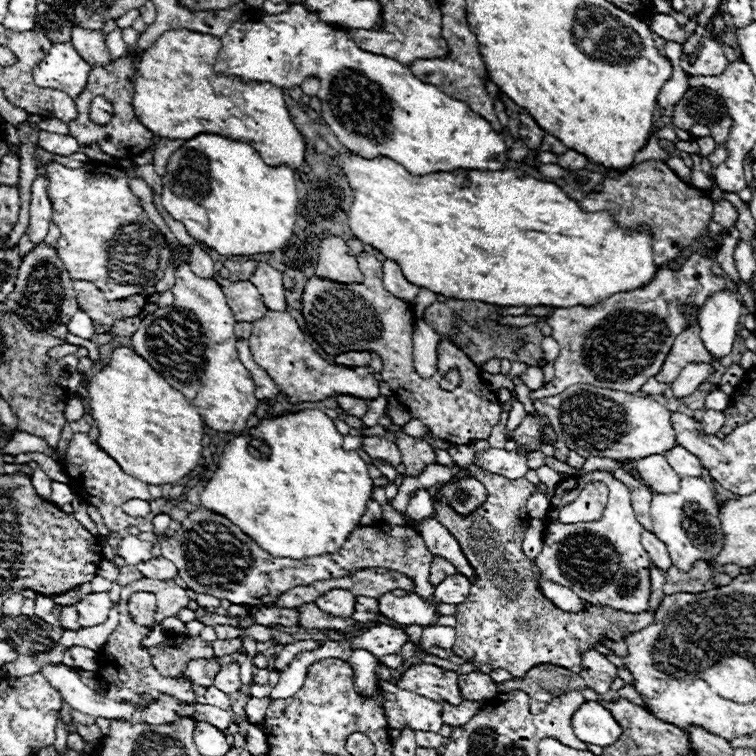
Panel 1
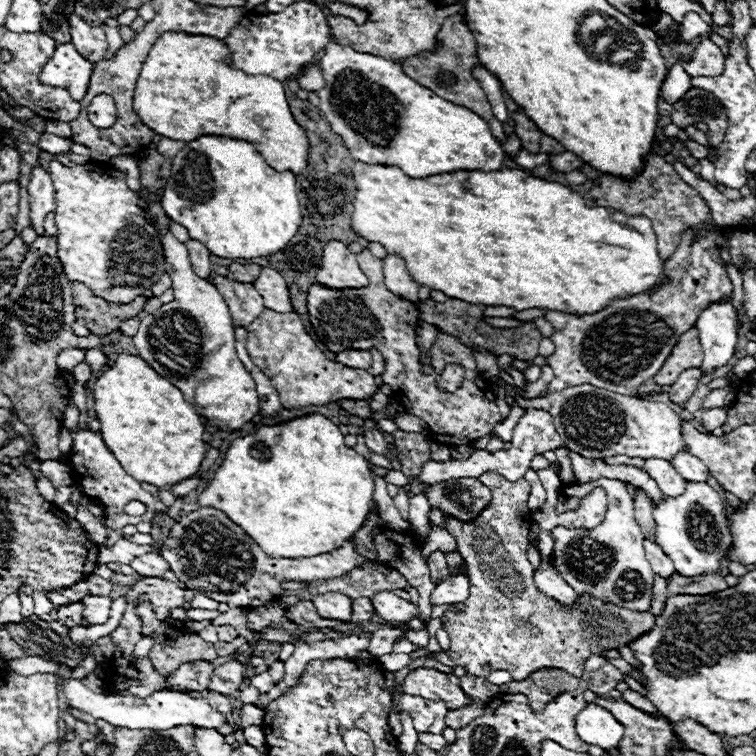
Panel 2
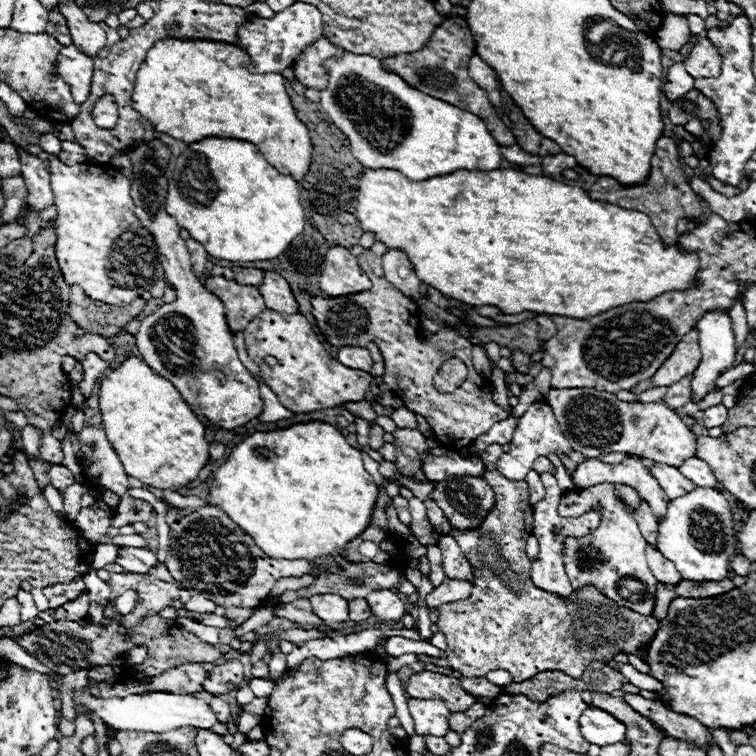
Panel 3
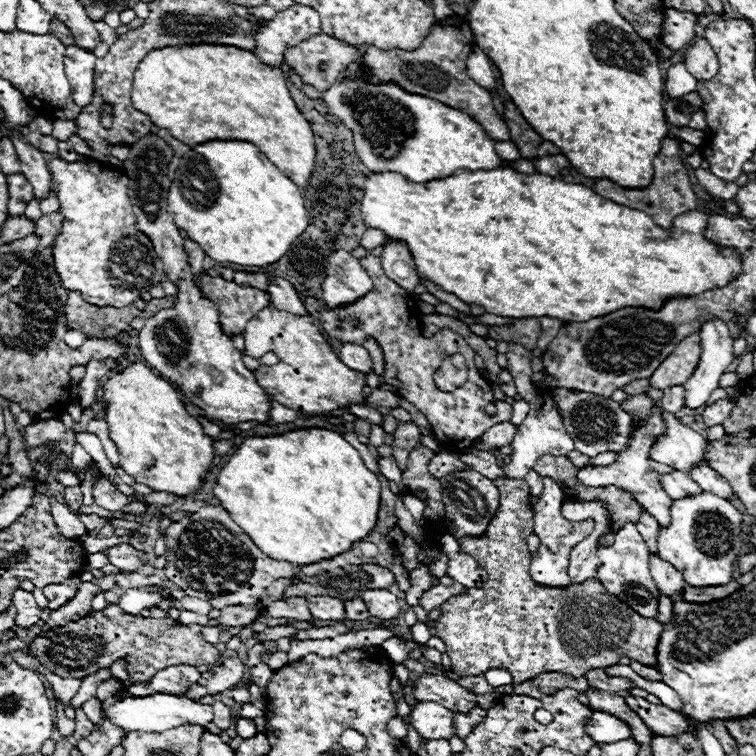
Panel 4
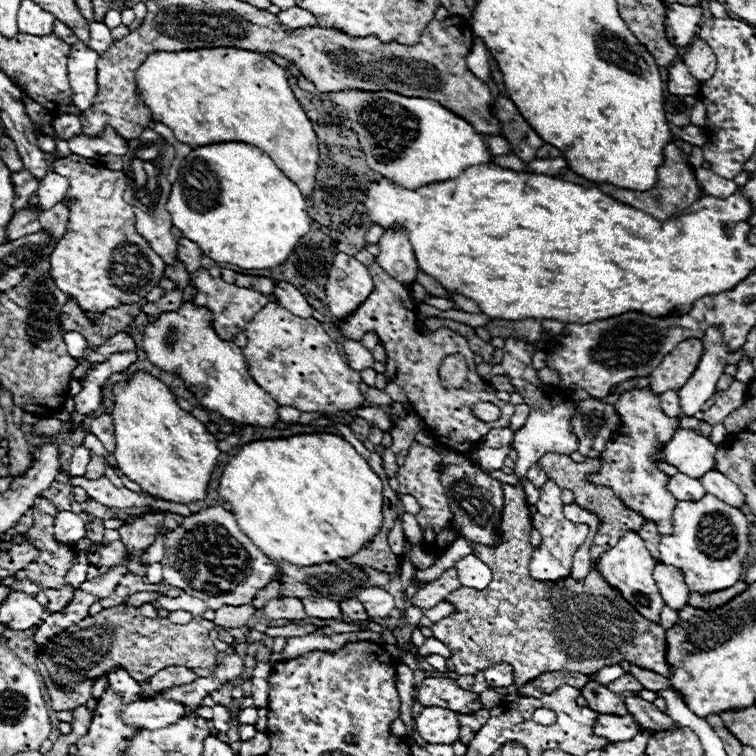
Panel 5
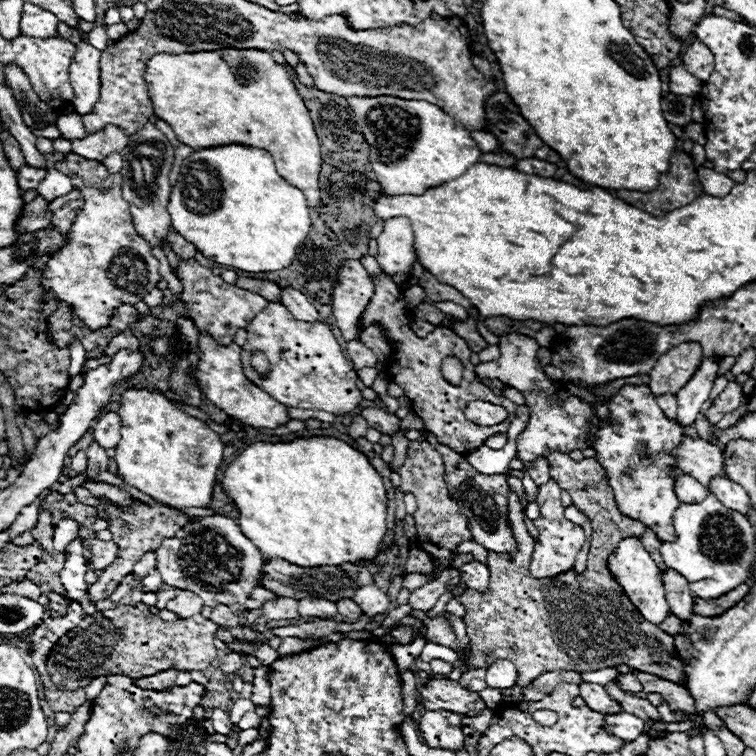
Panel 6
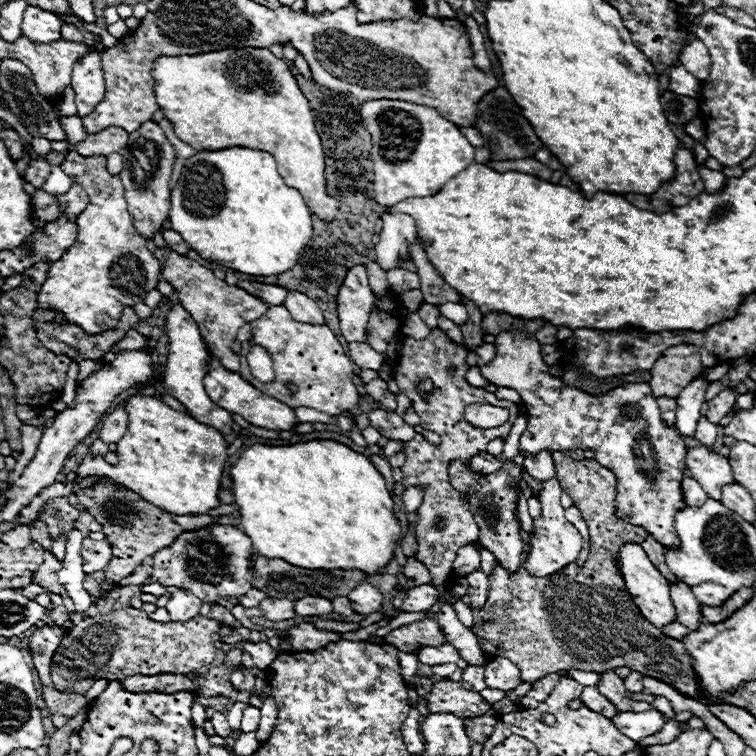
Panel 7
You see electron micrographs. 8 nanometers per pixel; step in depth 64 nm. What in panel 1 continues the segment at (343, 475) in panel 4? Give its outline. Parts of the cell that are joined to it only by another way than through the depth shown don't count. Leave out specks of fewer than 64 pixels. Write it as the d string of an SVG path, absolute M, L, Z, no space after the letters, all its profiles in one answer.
M312 408L312 410L300 410L300 412L284 412L274 418L262 418L258 426L248 428L248 436L236 436L230 440L224 448L224 454L220 458L220 466L210 478L210 482L204 486L200 492L200 502L202 508L216 512L220 516L226 516L232 524L236 524L244 534L248 534L260 548L264 548L268 554L276 558L292 558L292 560L304 560L310 556L324 556L324 554L334 554L338 548L344 544L344 540L350 536L350 532L360 524L360 516L366 510L366 502L372 496L372 478L368 476L366 462L356 454L348 452L342 448L342 434L336 430L332 418L328 418L322 410Z

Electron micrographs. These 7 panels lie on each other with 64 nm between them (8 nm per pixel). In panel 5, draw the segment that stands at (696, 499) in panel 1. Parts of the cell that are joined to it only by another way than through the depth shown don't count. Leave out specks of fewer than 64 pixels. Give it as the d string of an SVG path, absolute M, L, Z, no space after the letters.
M712 494L700 500L678 500L672 512L672 534L660 536L660 560L676 566L694 592L714 592L736 584L748 558L746 516Z

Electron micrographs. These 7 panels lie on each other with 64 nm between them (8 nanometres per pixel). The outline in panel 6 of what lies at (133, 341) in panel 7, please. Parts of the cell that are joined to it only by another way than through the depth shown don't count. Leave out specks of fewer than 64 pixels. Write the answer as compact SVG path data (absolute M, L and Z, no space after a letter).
M124 330L124 332L120 332L120 336L114 336L110 340L110 344L104 350L104 356L112 356L112 354L116 354L122 348L126 348L126 350L138 350L140 348L138 338L130 330Z

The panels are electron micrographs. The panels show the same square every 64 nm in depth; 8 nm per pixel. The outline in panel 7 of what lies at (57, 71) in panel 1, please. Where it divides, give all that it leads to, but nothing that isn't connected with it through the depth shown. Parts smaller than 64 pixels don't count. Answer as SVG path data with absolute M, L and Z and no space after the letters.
M88 48L88 52L76 60L72 68L72 88L74 102L78 108L78 116L86 116L94 112L96 104L100 104L104 96L104 74L102 60L96 48Z

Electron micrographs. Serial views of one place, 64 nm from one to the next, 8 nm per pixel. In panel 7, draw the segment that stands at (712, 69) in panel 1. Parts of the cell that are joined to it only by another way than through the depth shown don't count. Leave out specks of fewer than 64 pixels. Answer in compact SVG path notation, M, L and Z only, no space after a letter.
M692 40L688 46L682 48L680 64L698 80L706 80L712 66L712 58L708 54L708 48L700 40Z

